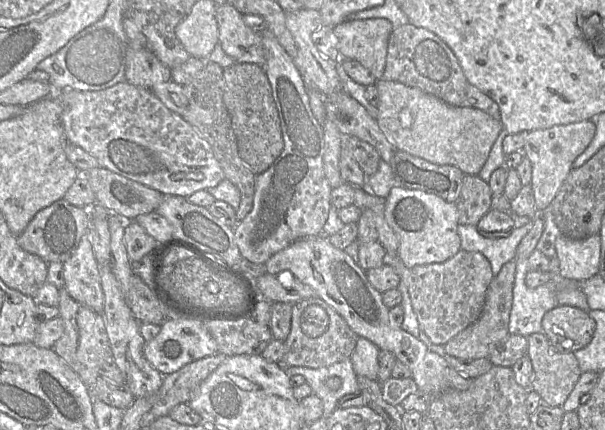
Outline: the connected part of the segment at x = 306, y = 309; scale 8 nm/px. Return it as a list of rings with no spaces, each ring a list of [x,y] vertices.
[[[321,298],[300,300],[292,306],[290,333],[284,341],[285,352],[278,363],[284,368],[291,366],[312,369],[328,367],[351,358],[359,336],[343,317]]]

